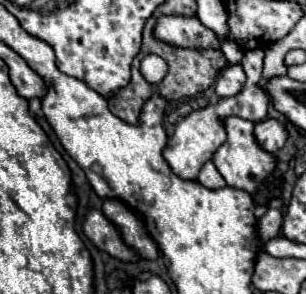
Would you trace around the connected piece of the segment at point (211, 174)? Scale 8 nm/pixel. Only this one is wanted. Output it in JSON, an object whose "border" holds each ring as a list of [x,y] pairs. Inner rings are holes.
{"border":[[[208,161],[208,163],[200,169],[198,181],[200,181],[204,187],[208,187],[208,189],[222,189],[222,187],[226,187],[226,181],[222,179],[222,175],[218,173],[218,169],[214,167],[212,161]]]}

